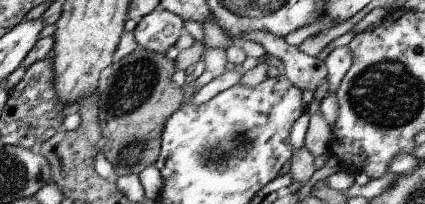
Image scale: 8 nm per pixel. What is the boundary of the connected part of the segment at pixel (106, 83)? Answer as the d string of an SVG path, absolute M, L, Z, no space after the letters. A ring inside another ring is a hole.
M138 47L130 55L113 63L108 75L100 79L97 118L101 133L104 135L102 151L105 159L114 167L118 177L133 174L139 176L149 166L158 162L158 153L162 153L164 119L170 118L182 103L182 101L174 101L176 95L178 99L182 99L182 93L180 91L176 93L174 87L170 87L170 77L176 70L178 69L175 66L174 52L161 54Z

